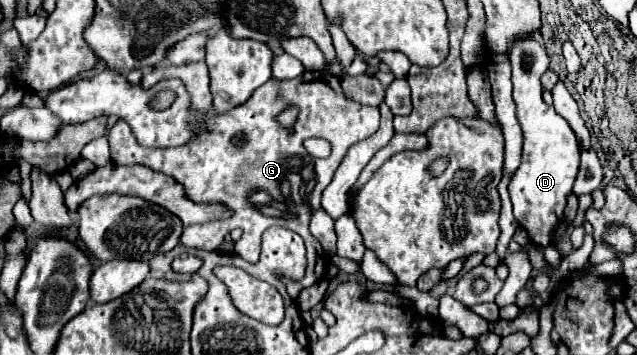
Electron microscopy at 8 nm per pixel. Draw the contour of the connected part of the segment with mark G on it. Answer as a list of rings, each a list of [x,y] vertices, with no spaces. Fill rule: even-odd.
[[[204,61],[200,63],[186,63],[186,65],[164,65],[164,67],[154,67],[152,71],[148,71],[142,77],[142,85],[144,89],[152,87],[156,81],[160,81],[162,77],[180,77],[184,81],[184,85],[188,85],[188,93],[192,95],[192,109],[200,111],[200,133],[196,135],[196,141],[192,141],[192,145],[182,145],[180,149],[144,149],[142,145],[136,145],[136,139],[132,137],[132,131],[128,129],[126,123],[116,123],[110,133],[108,133],[108,143],[110,143],[110,153],[112,153],[112,163],[116,165],[144,165],[148,169],[154,169],[158,173],[170,175],[174,177],[178,183],[184,185],[186,195],[192,201],[198,203],[212,203],[212,201],[222,201],[226,203],[234,215],[230,219],[222,219],[222,221],[210,221],[204,225],[194,225],[194,227],[186,227],[180,243],[184,243],[186,247],[200,247],[200,249],[218,249],[224,241],[224,233],[230,225],[230,229],[240,227],[244,231],[244,235],[240,237],[240,241],[234,245],[234,253],[240,255],[242,259],[250,261],[250,263],[258,263],[260,257],[260,241],[262,241],[262,233],[270,227],[270,225],[280,225],[286,227],[290,231],[300,233],[300,237],[304,237],[306,247],[306,257],[308,257],[308,265],[306,265],[306,275],[300,281],[284,281],[288,293],[292,299],[298,297],[298,293],[304,287],[314,285],[316,281],[320,281],[326,273],[328,267],[328,259],[326,253],[320,245],[320,241],[316,237],[312,237],[308,225],[310,225],[310,215],[314,211],[320,209],[320,195],[326,187],[326,183],[332,181],[334,171],[338,169],[338,165],[342,163],[342,157],[346,155],[346,151],[362,141],[364,137],[370,137],[374,131],[377,131],[380,123],[380,111],[378,107],[368,107],[362,103],[356,103],[352,99],[348,99],[340,87],[340,79],[334,77],[328,71],[306,71],[300,77],[292,79],[292,81],[280,81],[280,85],[276,85],[276,81],[268,81],[262,87],[258,87],[254,91],[254,95],[240,107],[232,109],[232,113],[226,113],[224,117],[216,117],[212,113],[212,95],[210,95],[210,75],[208,75],[208,65]],[[288,107],[298,107],[298,117],[296,123],[292,125],[292,133],[288,133],[286,127],[282,127],[276,121],[276,115],[282,113]],[[308,137],[324,137],[326,141],[330,141],[332,145],[332,155],[328,159],[316,159],[312,155],[306,153],[302,141]]]

